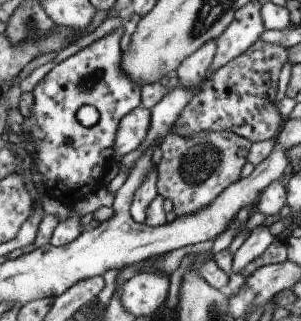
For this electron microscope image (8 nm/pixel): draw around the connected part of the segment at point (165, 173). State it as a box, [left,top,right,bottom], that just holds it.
[157,131,252,216]

